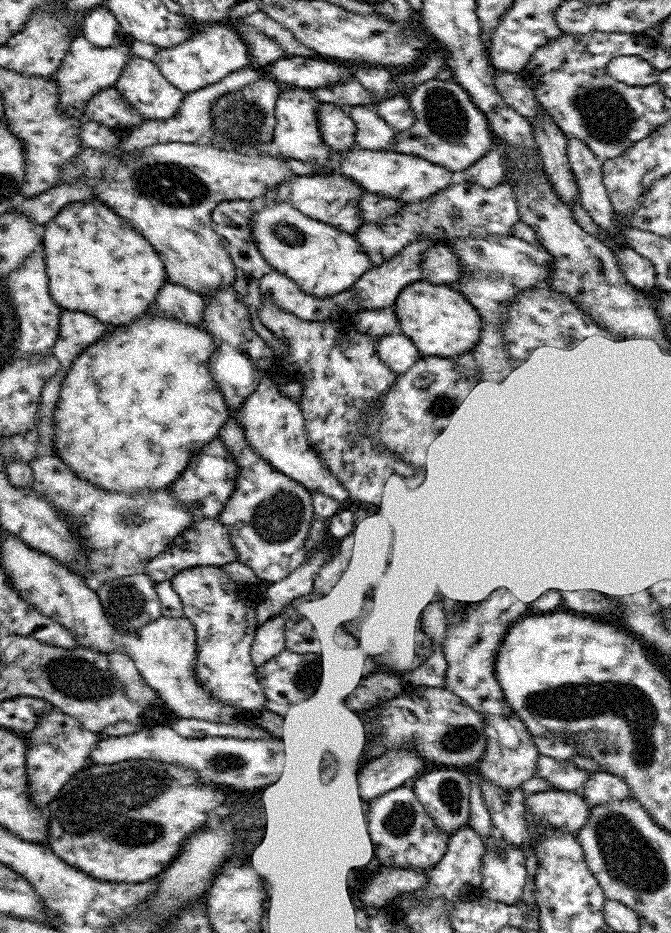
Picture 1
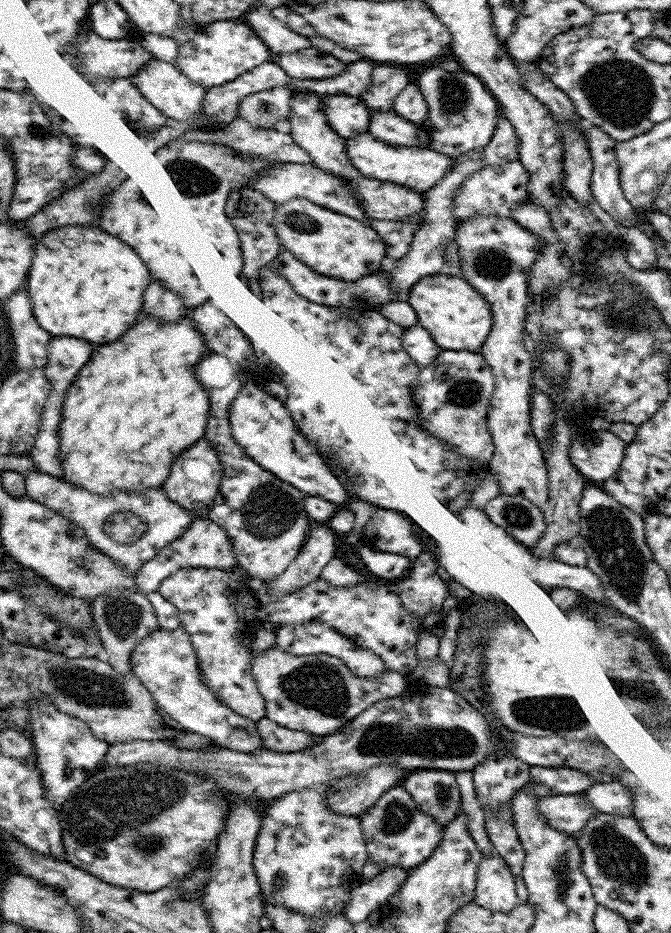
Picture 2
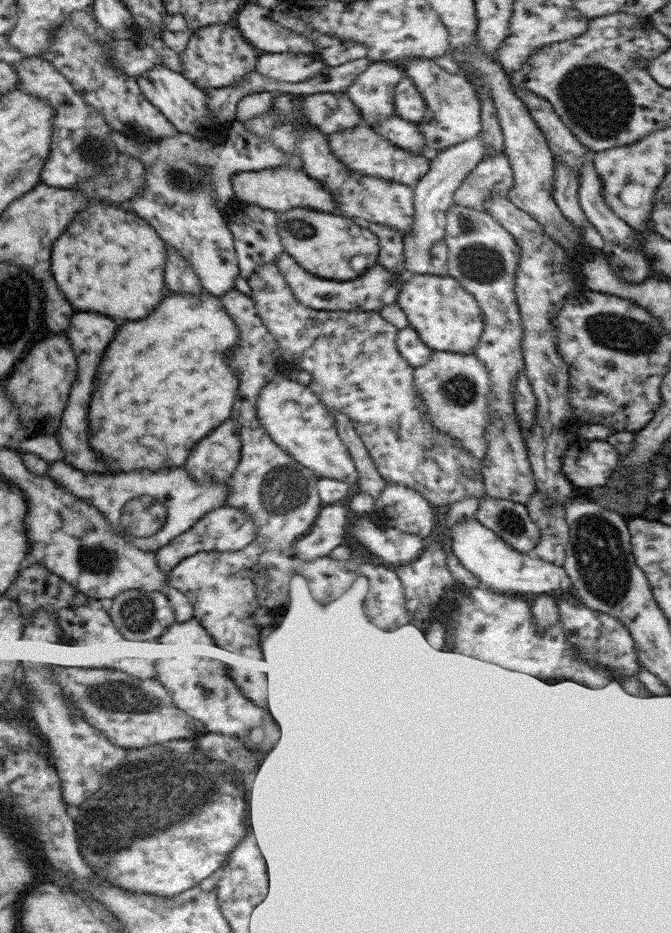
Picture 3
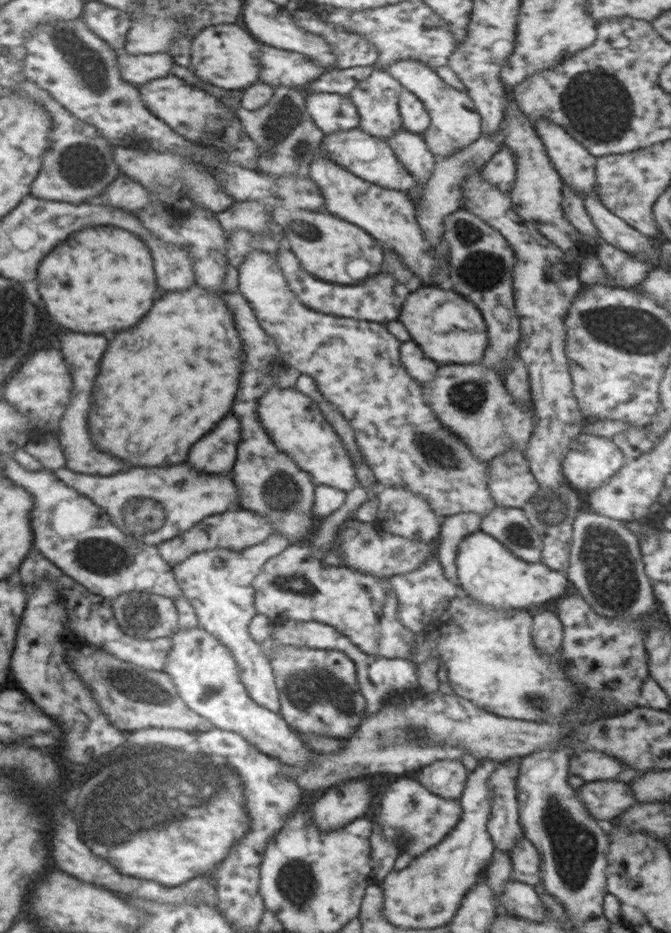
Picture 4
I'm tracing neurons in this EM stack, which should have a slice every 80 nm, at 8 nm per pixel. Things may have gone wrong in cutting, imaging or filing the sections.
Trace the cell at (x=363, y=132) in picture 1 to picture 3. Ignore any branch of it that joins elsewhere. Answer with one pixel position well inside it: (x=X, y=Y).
(x=405, y=135)

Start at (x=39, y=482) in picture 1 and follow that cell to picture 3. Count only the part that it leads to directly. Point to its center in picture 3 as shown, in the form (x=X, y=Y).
(x=164, y=506)

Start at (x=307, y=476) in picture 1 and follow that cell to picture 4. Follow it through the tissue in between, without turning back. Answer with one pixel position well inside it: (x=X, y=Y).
(x=295, y=423)

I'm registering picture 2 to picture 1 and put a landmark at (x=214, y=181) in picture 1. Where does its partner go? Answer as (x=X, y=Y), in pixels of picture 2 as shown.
(x=225, y=173)

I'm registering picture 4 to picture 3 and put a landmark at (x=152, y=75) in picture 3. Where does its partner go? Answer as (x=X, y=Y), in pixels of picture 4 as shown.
(x=147, y=82)

